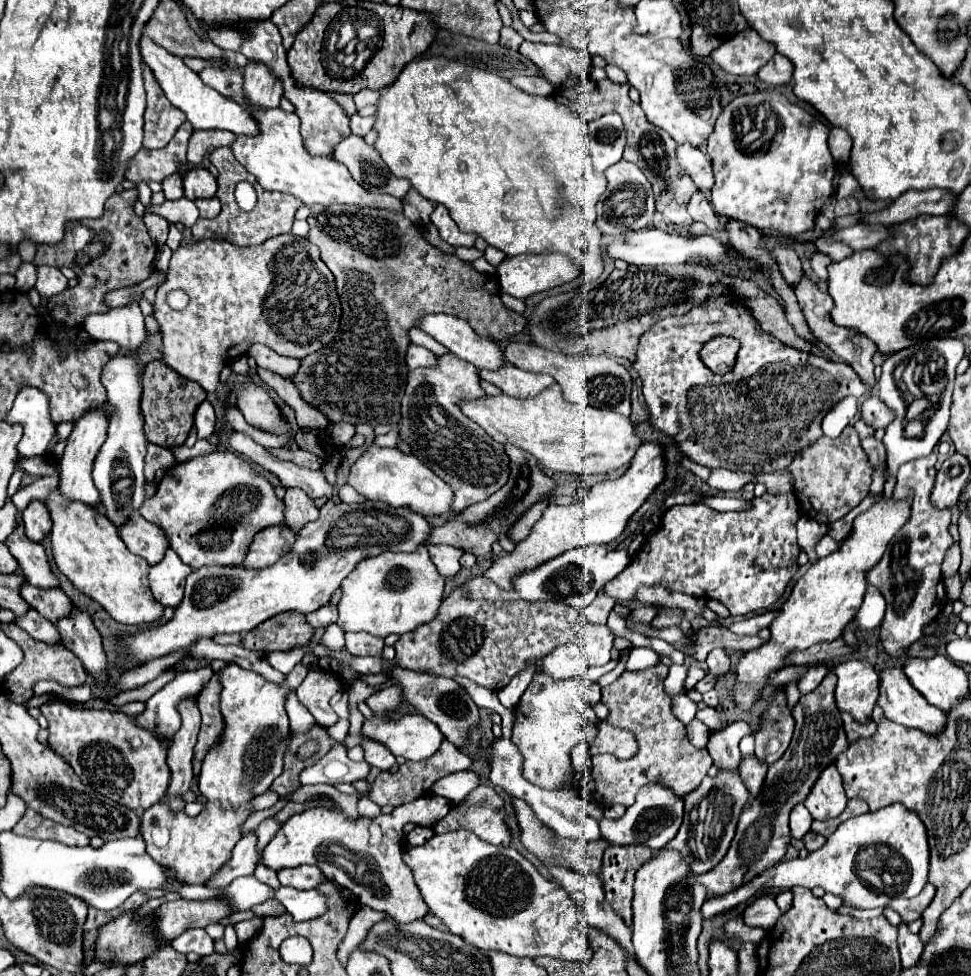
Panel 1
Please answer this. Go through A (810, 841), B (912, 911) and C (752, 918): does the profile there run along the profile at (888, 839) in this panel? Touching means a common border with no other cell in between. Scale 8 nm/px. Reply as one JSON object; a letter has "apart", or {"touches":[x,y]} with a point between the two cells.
{"A":{"touches":[820,847]},"B":{"touches":[910,897]},"C":{"touches":[760,894]}}

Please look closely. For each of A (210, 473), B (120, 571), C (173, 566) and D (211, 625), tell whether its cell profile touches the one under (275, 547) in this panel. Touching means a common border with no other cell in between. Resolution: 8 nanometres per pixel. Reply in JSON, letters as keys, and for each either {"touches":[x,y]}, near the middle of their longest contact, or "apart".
{"A":{"touches":[255,536]},"B":"apart","C":"apart","D":{"touches":[275,562]}}

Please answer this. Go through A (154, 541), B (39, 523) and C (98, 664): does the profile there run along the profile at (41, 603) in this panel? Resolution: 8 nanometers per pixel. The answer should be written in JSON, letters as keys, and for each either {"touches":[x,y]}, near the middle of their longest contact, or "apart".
{"A":"apart","B":"apart","C":{"touches":[64,615]}}

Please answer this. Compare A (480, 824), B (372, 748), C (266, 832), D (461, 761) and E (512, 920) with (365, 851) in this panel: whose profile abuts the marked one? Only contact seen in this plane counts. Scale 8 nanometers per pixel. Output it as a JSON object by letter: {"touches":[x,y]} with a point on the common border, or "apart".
{"A":{"touches":[443,816]},"B":"apart","C":{"touches":[270,839]},"D":{"touches":[413,800]},"E":{"touches":[413,880]}}

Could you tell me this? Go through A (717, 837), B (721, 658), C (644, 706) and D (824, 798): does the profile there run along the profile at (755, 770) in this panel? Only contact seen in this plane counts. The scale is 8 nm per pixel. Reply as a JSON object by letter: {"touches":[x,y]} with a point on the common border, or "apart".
{"A":{"touches":[743,784]},"B":"apart","C":"apart","D":"apart"}

